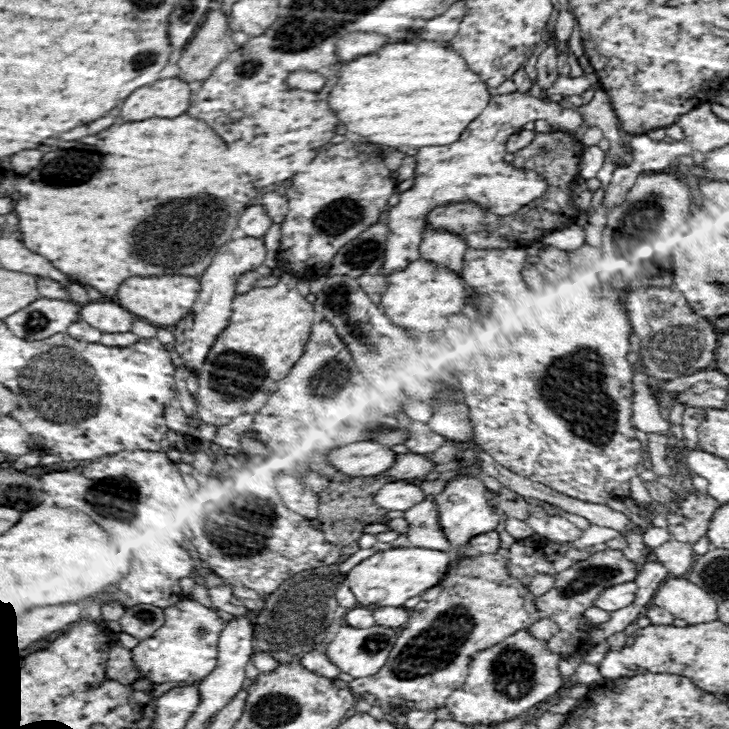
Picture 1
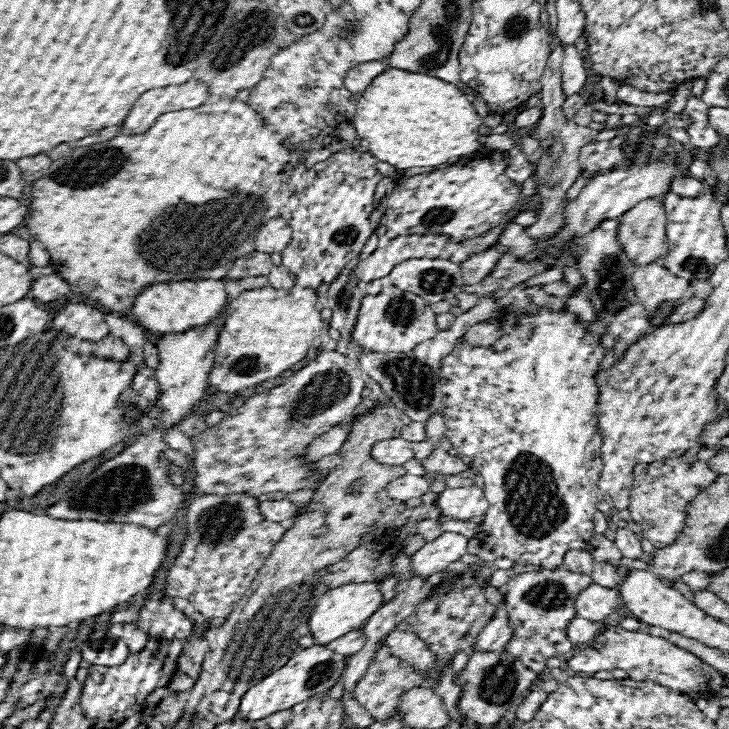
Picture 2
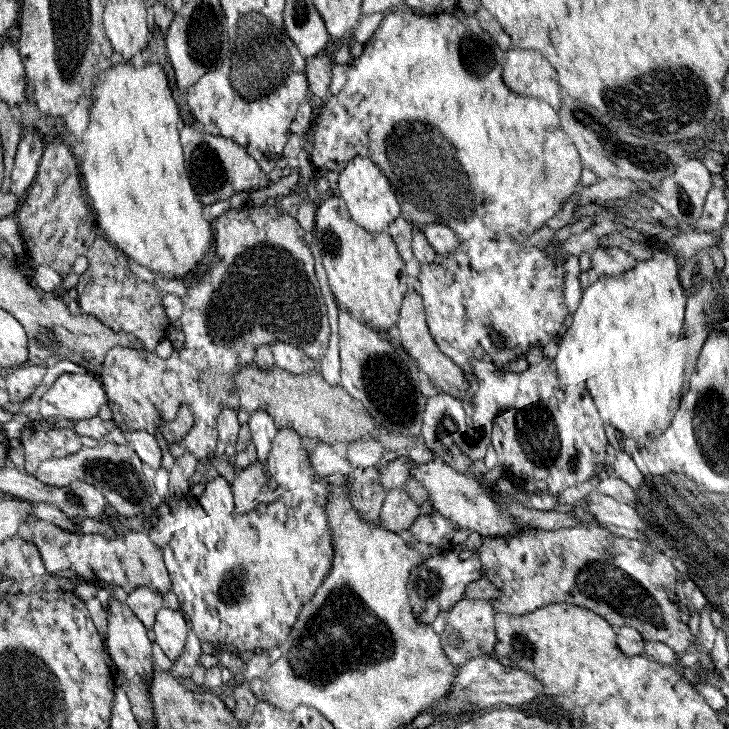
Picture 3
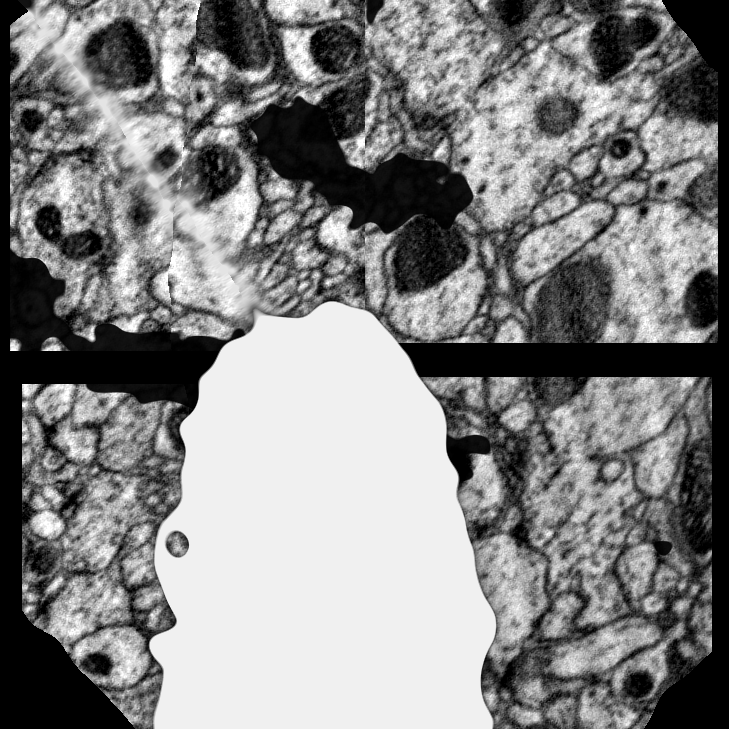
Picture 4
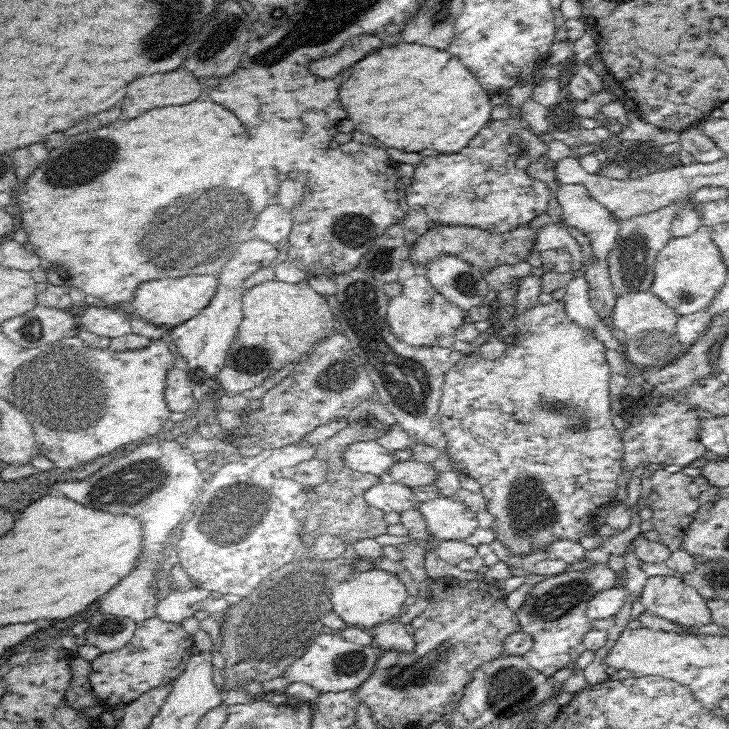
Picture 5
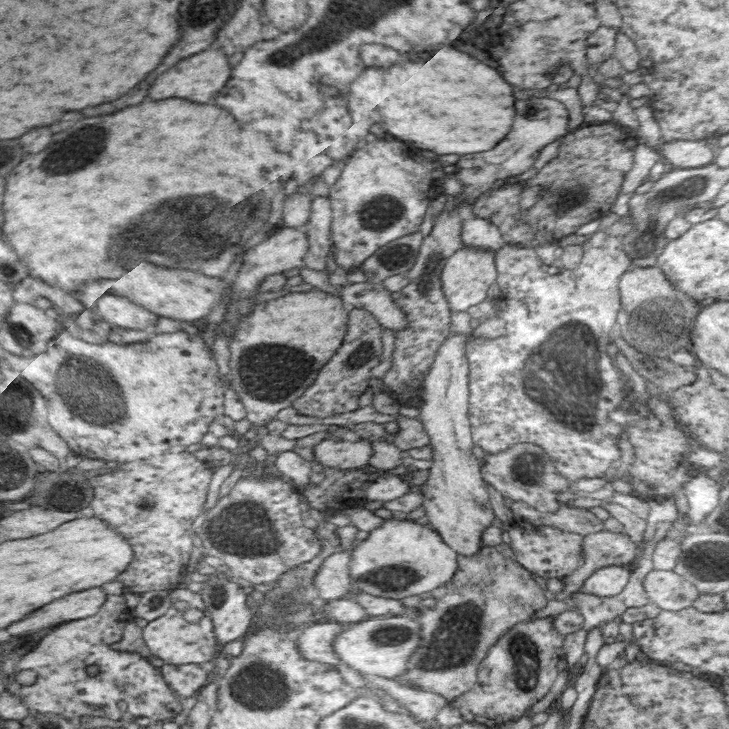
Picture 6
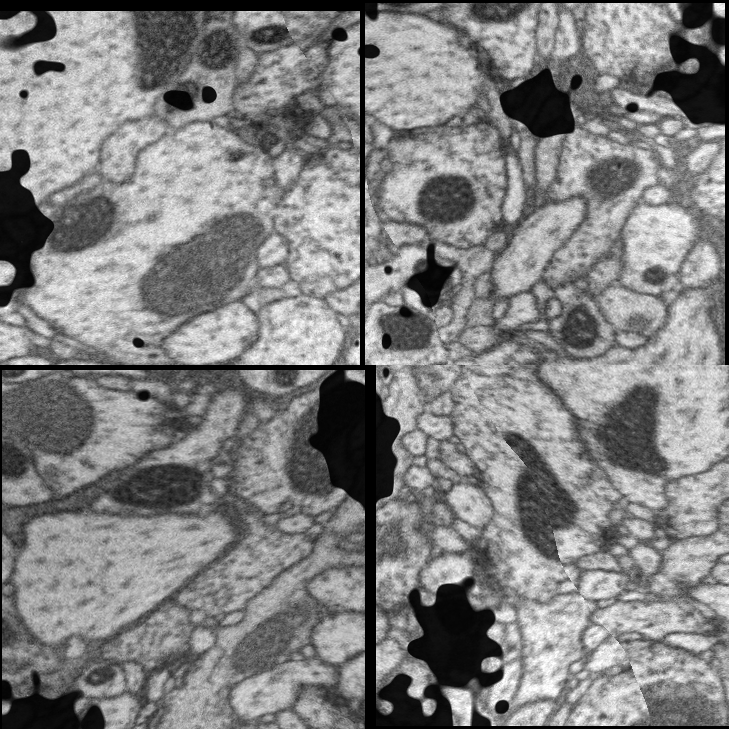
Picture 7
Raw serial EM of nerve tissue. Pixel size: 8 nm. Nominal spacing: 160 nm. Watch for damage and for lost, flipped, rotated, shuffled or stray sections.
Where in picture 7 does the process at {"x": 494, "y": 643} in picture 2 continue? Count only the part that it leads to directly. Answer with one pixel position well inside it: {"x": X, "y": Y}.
{"x": 505, "y": 686}

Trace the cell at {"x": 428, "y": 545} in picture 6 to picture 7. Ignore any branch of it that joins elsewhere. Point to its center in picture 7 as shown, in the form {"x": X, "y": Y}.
{"x": 342, "y": 635}

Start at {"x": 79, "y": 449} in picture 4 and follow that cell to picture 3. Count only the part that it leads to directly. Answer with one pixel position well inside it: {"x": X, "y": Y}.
{"x": 115, "y": 557}

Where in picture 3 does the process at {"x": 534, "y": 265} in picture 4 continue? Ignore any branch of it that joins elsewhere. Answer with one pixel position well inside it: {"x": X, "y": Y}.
{"x": 367, "y": 195}

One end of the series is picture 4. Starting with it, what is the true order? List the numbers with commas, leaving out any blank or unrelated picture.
4, 6, 1, 5, 2, 7, 3

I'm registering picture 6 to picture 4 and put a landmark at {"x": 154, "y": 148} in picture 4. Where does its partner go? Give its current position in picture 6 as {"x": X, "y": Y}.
{"x": 400, "y": 646}

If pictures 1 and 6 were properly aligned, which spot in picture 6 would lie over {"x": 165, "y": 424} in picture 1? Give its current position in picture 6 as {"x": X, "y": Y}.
{"x": 201, "y": 424}

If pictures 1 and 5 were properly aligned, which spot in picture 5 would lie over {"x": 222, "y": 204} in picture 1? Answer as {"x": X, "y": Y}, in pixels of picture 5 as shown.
{"x": 238, "y": 199}

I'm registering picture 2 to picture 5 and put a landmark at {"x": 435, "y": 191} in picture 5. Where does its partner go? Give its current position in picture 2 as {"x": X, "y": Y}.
{"x": 418, "y": 198}

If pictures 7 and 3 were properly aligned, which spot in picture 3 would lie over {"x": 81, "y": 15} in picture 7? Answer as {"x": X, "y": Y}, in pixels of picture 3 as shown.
{"x": 655, "y": 15}

